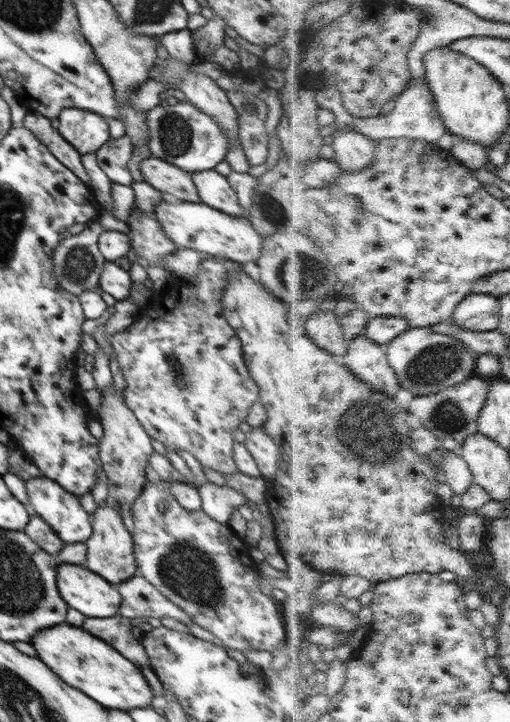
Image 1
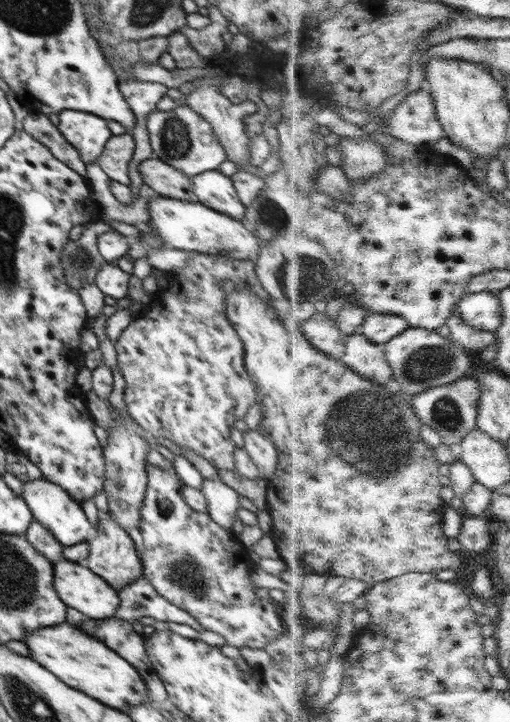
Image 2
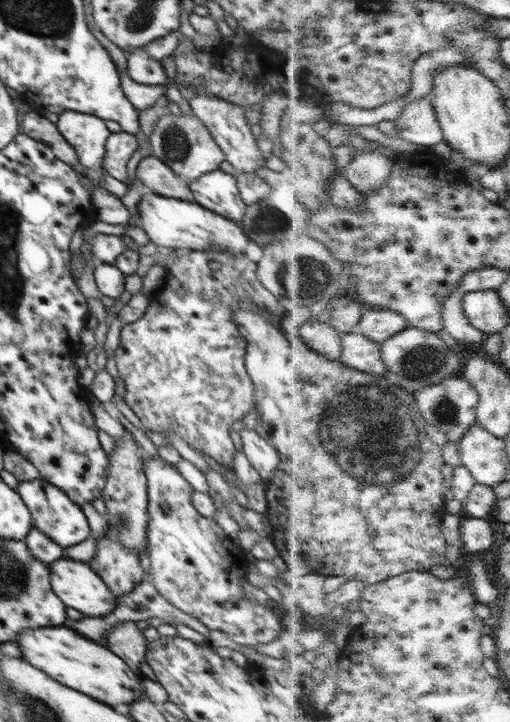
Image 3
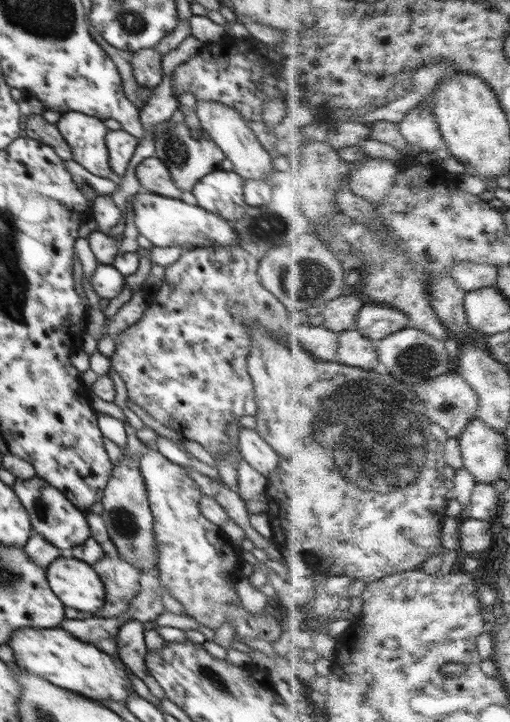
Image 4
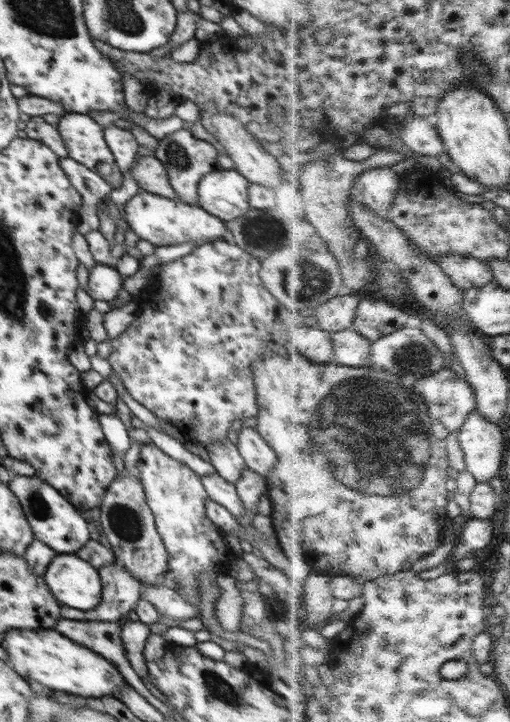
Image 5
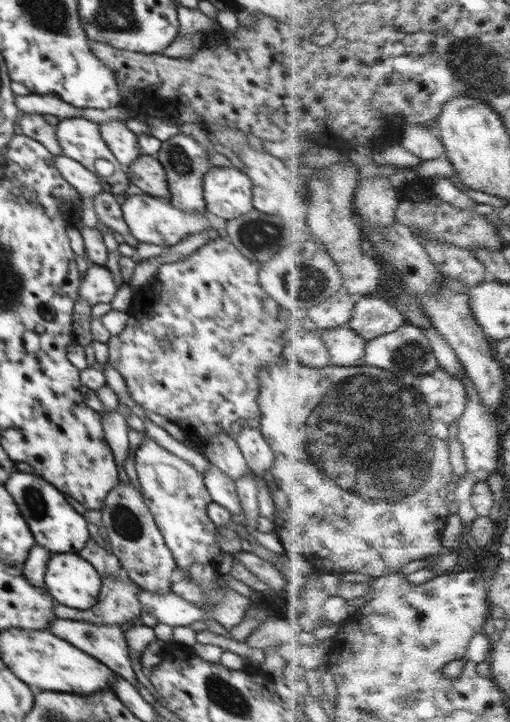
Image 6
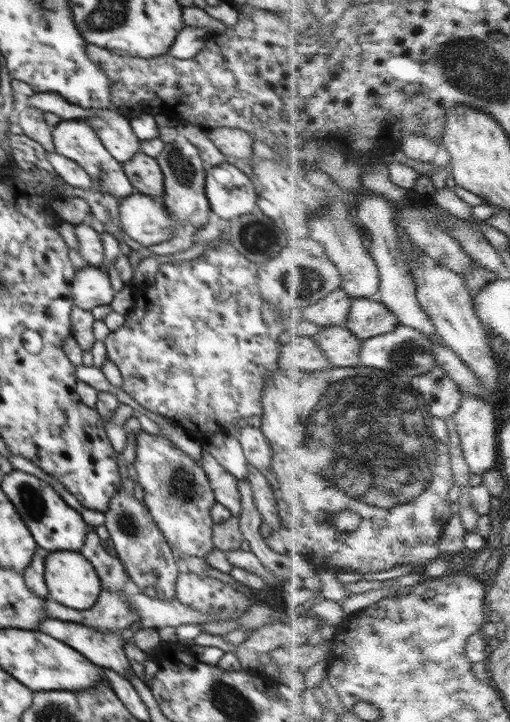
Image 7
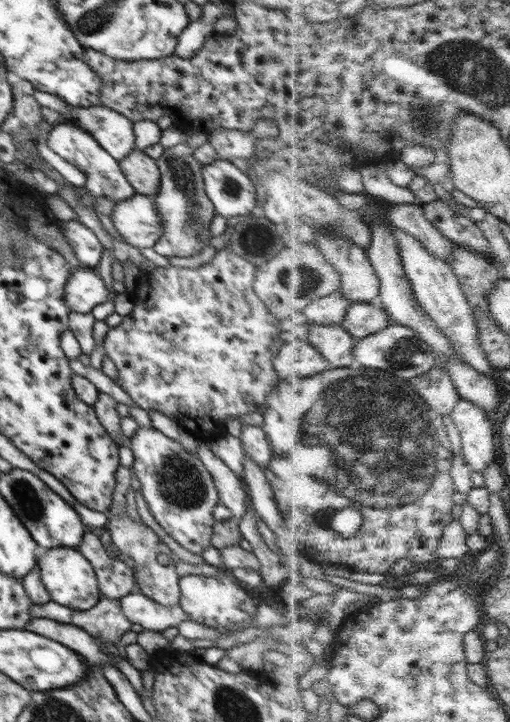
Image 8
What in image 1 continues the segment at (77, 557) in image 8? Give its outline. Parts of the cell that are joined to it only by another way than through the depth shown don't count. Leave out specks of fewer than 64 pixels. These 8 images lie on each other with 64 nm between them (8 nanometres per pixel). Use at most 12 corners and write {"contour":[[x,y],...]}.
{"contour":[[60,563],[60,596],[84,616],[119,614],[116,586],[82,565]]}

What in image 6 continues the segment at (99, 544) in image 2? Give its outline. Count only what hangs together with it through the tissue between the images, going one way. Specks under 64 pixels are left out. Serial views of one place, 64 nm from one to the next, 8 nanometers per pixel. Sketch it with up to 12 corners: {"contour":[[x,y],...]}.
{"contour":[[101,578],[89,612],[56,603],[58,619],[118,625],[140,622],[139,586]]}

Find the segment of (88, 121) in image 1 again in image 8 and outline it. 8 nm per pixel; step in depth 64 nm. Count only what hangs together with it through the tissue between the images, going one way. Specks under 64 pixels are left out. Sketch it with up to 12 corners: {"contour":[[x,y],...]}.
{"contour":[[54,125],[47,146],[86,174],[90,195],[136,193],[118,161],[79,125]]}

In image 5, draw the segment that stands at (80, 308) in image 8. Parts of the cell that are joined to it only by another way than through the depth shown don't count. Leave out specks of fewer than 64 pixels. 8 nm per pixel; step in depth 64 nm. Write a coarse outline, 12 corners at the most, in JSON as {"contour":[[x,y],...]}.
{"contour":[[110,264],[89,272],[86,292],[95,300],[115,300],[124,277]]}

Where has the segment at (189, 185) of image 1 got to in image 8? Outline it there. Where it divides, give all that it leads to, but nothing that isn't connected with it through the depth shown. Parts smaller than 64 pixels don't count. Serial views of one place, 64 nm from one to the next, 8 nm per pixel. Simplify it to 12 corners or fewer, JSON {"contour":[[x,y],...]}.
{"contour":[[134,149],[118,164],[135,193],[156,196],[154,159]]}

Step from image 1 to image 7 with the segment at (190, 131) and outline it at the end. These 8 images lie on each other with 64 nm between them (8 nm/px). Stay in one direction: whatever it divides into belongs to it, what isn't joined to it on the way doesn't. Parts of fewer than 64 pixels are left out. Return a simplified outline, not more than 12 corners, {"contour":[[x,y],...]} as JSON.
{"contour":[[182,135],[155,159],[160,200],[178,219],[170,240],[149,246],[170,256],[193,246],[208,224],[207,165]]}

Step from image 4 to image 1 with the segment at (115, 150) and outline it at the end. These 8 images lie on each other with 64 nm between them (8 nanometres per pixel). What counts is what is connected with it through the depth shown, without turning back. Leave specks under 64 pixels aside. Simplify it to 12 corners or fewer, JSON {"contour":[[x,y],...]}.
{"contour":[[128,136],[110,139],[95,152],[98,166],[117,184],[134,187]]}

